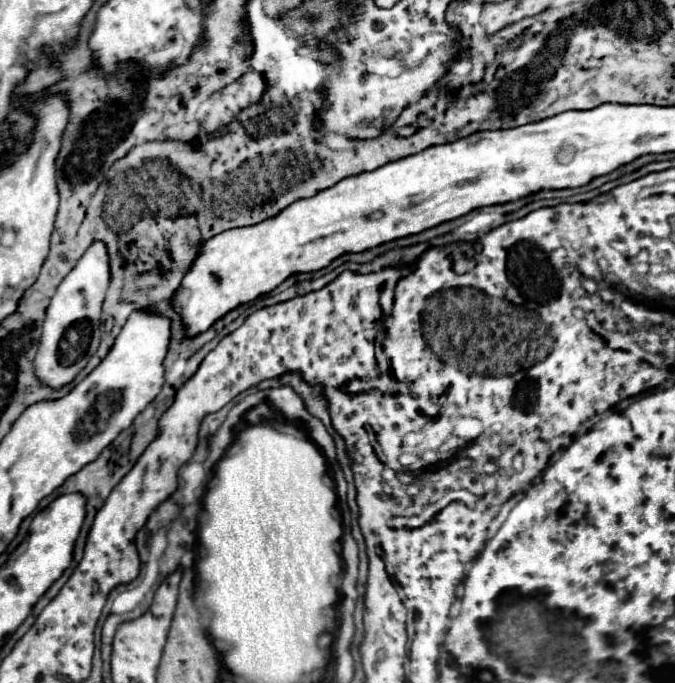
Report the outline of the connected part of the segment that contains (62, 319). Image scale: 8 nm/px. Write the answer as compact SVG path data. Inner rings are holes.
M94 240L74 270L60 282L44 320L44 334L40 338L40 350L36 354L36 374L52 388L60 388L74 380L74 376L86 366L90 356L100 346L100 316L102 302L110 282L110 258L108 246L102 240Z

